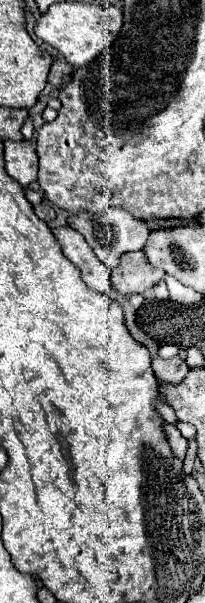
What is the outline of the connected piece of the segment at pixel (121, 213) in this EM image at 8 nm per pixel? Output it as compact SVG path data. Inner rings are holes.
M107 208L107 212L103 212L103 216L95 216L95 214L89 214L89 212L81 212L81 214L71 214L69 218L69 224L73 230L77 230L79 234L85 236L87 244L93 248L93 252L97 254L97 258L109 268L109 270L115 270L119 266L119 258L121 254L125 252L131 252L131 250L141 250L149 238L149 232L151 228L143 222L143 220L137 220L133 218L127 210L123 208Z

